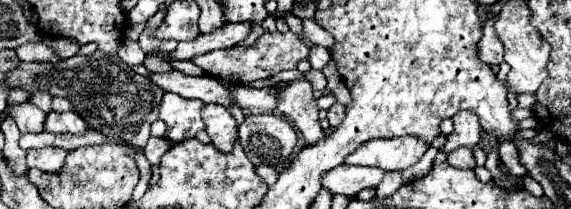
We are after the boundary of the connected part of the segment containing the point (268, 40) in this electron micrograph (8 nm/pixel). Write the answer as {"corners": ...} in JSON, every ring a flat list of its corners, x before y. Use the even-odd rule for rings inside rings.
{"corners":[[265,32,261,38,257,38,253,46,233,46,227,50,211,50,207,54,191,58,191,62,197,64,207,76,223,78,233,84,241,84,241,82,247,84,247,82,271,78,273,74,283,70,293,70,299,60,307,58,307,54,309,54,309,48,301,42,301,38,295,32,287,32,287,34]]}

